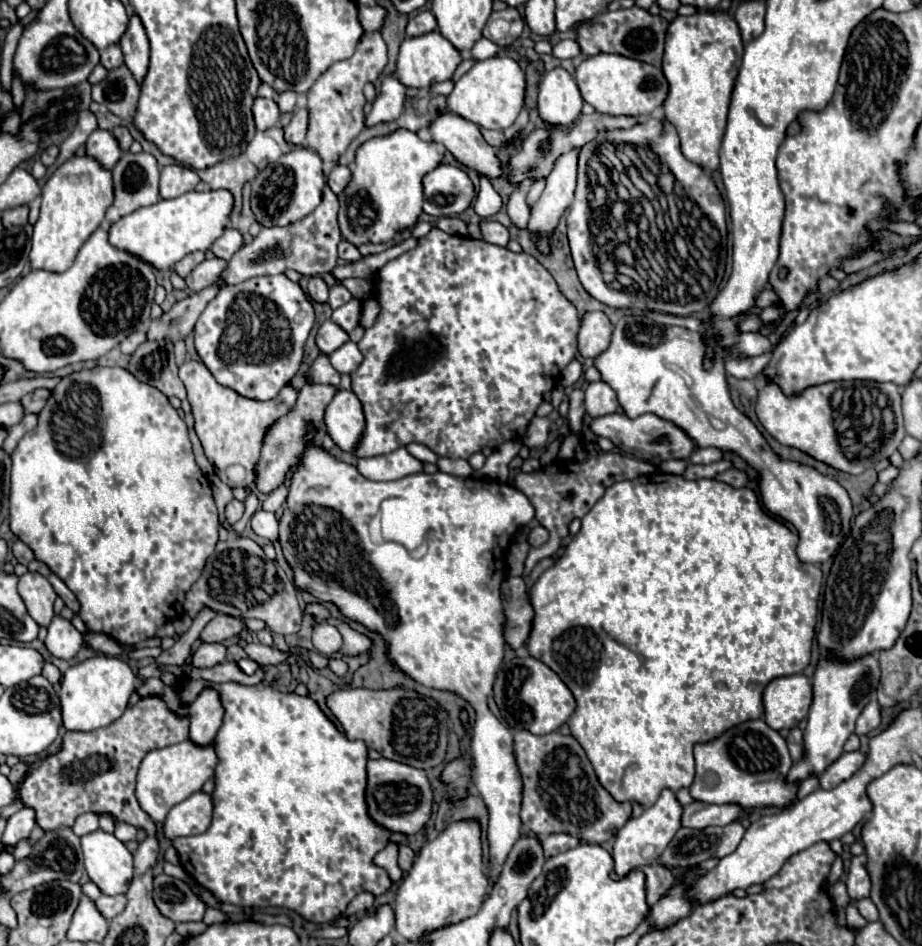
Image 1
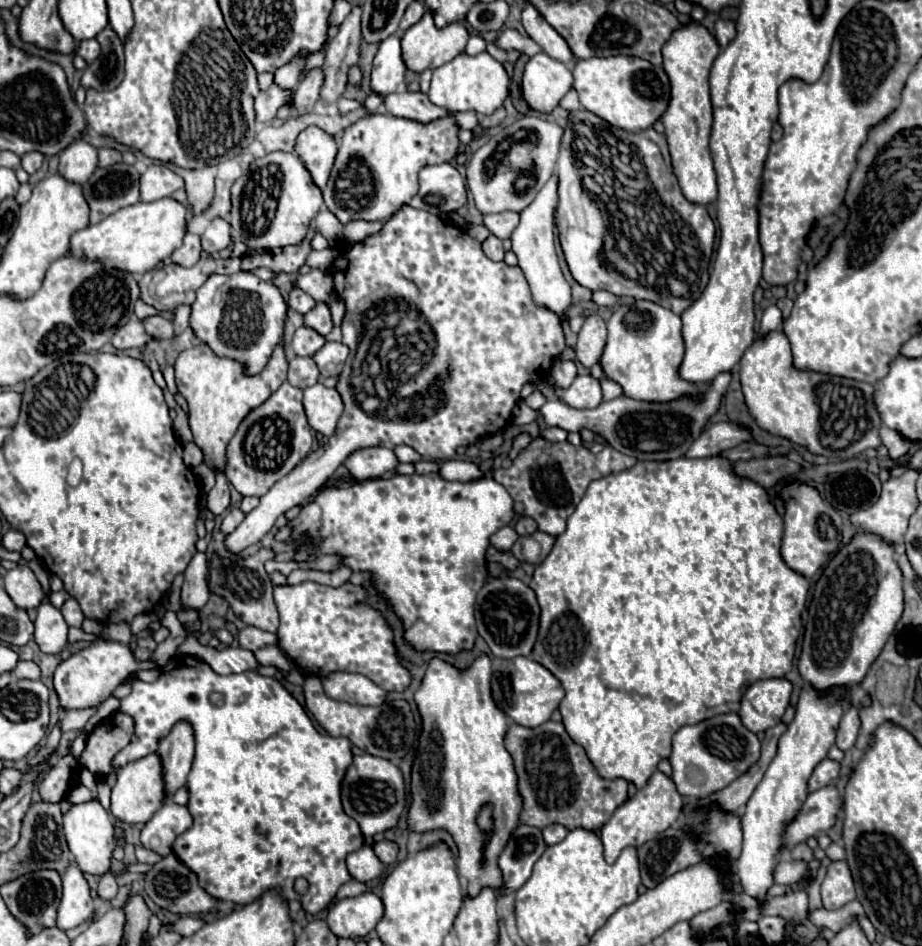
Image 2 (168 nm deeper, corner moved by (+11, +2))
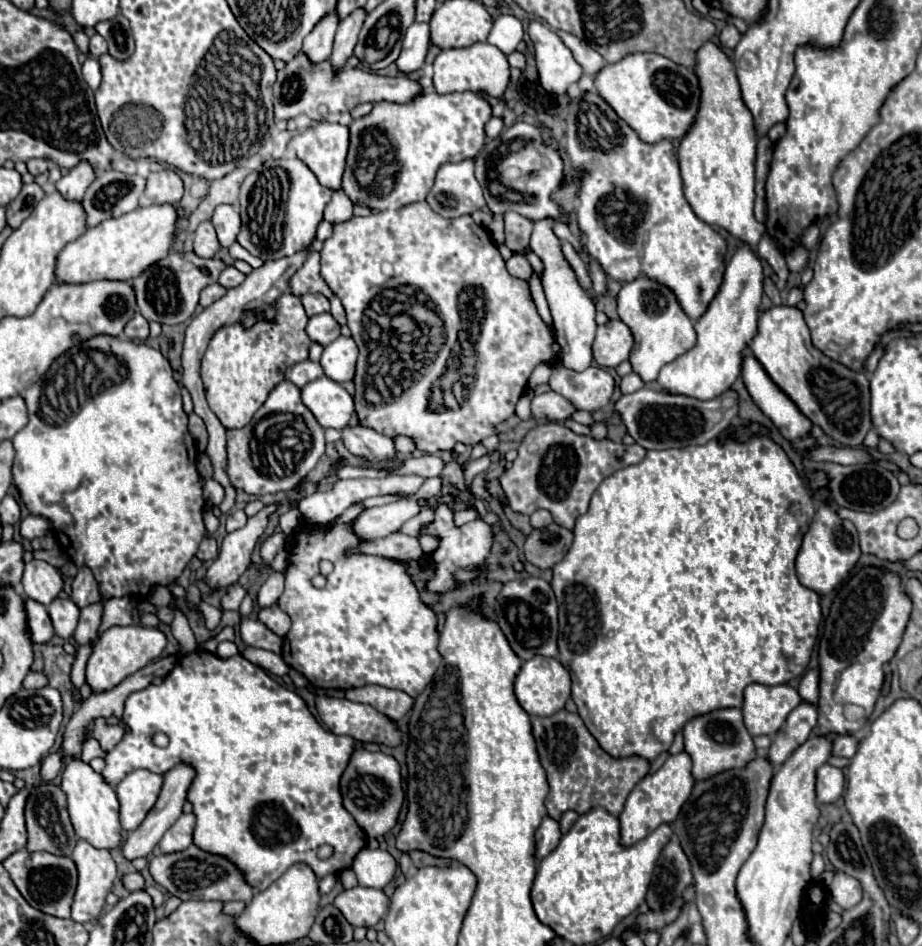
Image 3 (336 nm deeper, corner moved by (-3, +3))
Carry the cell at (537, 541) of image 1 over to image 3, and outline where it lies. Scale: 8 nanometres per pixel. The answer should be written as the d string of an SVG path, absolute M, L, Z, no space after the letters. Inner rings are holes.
M537 510L535 514L531 514L531 526L533 528L547 528L551 522L553 522L553 518L547 510Z

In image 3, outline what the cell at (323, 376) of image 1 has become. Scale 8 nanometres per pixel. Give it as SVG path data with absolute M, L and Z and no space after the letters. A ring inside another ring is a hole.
M303 360L303 362L295 364L295 366L291 366L285 376L287 376L287 380L291 380L291 382L297 384L299 388L303 388L305 384L309 384L309 382L321 378L321 376L323 376L323 368L321 368L319 362Z

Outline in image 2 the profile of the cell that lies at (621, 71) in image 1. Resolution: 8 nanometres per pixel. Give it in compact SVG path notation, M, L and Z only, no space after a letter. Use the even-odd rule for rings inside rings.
M613 55L613 57L593 57L581 59L573 67L575 83L581 105L605 119L613 127L637 133L649 129L669 107L671 85L663 67L657 67L641 57Z

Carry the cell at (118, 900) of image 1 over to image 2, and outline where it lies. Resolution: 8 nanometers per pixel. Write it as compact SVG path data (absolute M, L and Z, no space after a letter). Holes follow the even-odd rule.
M111 871L111 873L101 877L101 881L99 881L99 897L103 901L111 901L117 895L117 877L119 877L117 871Z

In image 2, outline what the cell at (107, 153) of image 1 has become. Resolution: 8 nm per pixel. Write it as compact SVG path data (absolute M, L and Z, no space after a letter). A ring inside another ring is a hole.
M75 141L59 155L59 169L57 173L69 181L83 185L97 169L97 149L87 141Z

